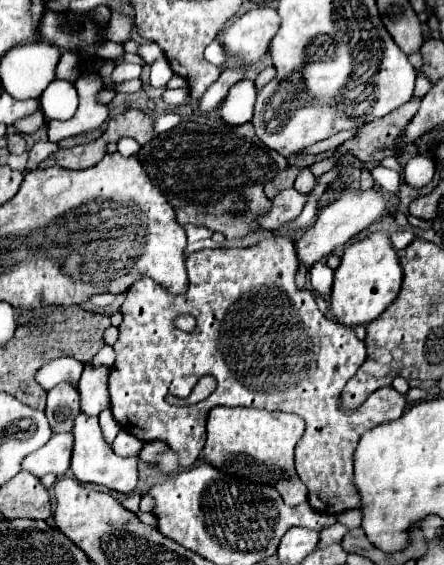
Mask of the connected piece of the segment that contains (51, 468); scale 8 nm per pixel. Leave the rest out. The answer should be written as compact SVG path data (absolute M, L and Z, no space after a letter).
M53 434L53 438L39 448L37 452L29 454L23 460L23 470L33 472L35 476L45 476L49 472L61 476L67 472L73 452L73 434Z

